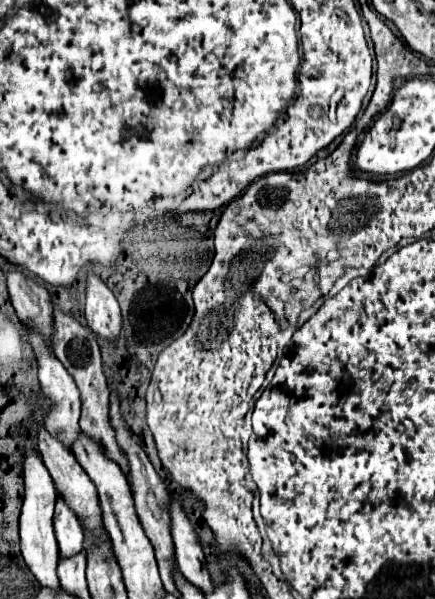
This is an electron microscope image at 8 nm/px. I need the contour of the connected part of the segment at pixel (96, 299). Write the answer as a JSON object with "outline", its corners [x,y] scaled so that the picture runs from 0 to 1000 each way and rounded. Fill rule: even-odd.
{"outline":[[[200,457],[200,508],[195,508],[195,531],[205,548],[241,564],[269,564],[278,551],[278,521],[269,497],[260,487],[241,477],[241,471],[218,457]]]}

